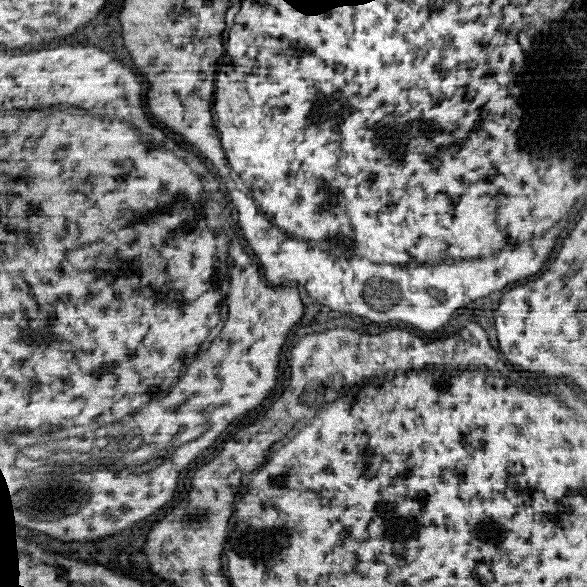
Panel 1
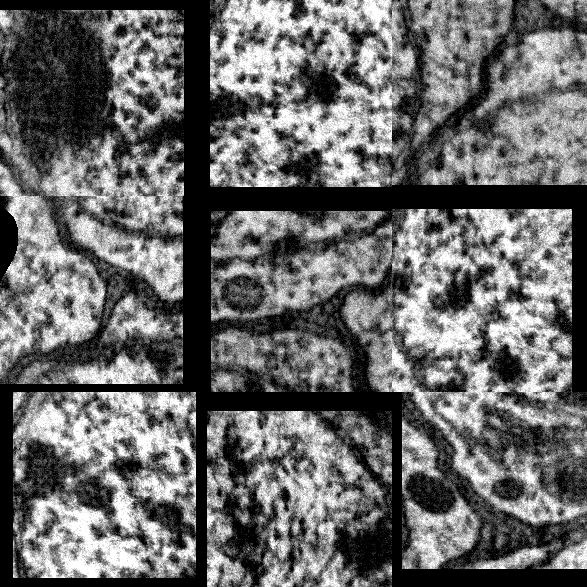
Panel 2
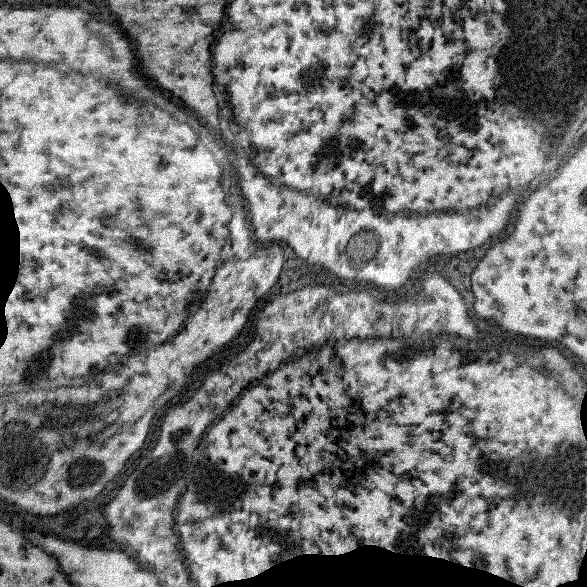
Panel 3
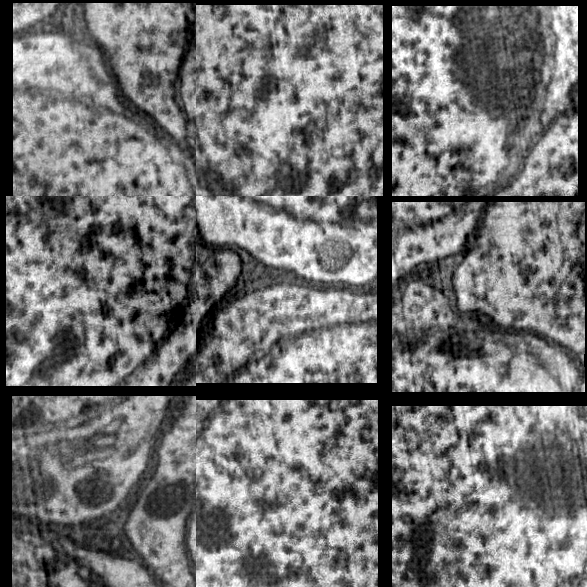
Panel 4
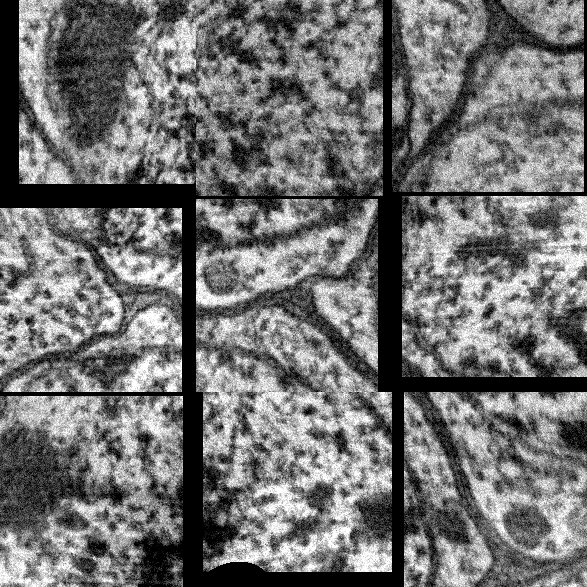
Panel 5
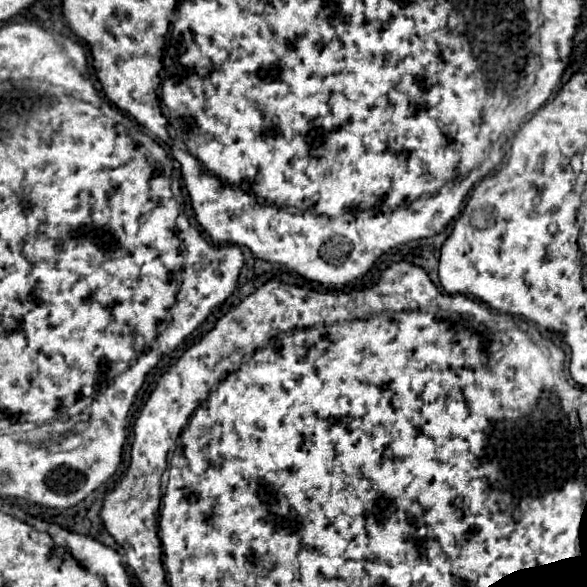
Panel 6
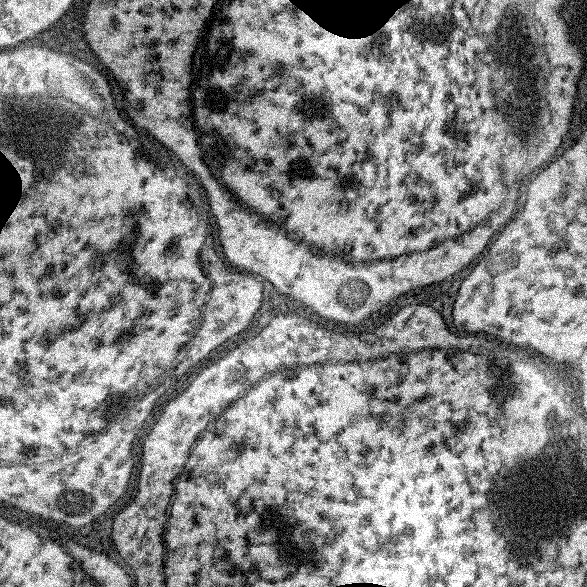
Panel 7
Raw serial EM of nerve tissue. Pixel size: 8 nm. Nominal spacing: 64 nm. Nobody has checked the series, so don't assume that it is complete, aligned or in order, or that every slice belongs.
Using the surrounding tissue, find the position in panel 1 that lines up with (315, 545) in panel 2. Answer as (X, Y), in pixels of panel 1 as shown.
(317, 538)

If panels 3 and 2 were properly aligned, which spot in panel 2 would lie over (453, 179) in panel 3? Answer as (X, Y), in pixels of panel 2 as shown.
(132, 196)

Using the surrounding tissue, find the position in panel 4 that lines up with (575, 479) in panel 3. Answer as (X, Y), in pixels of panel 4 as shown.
(573, 474)

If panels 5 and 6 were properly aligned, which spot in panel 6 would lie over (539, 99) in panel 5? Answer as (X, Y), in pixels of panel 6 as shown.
(12, 77)

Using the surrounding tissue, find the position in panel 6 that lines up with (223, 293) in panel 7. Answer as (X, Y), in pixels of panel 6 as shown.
(199, 265)

